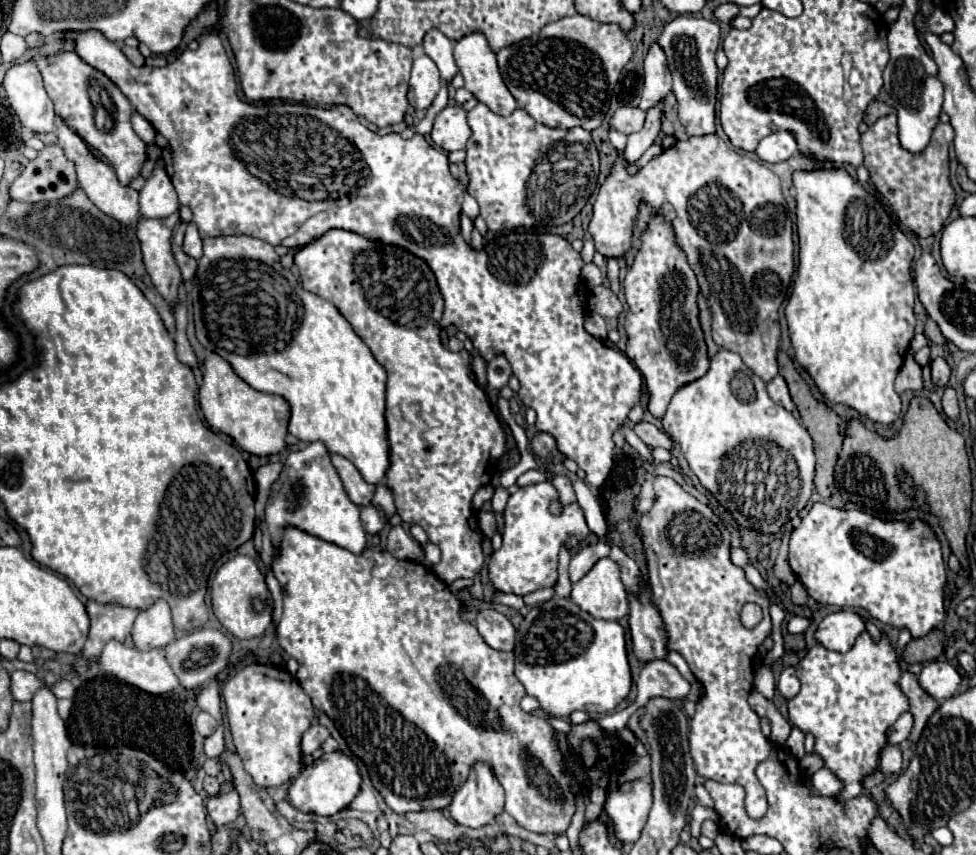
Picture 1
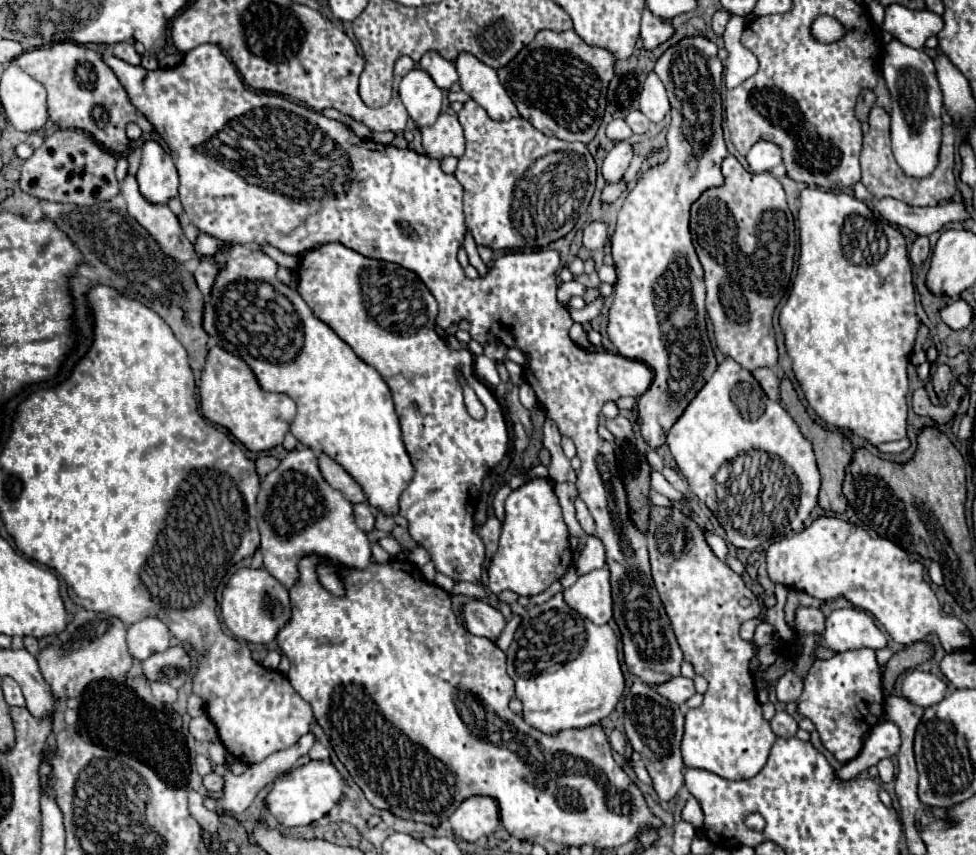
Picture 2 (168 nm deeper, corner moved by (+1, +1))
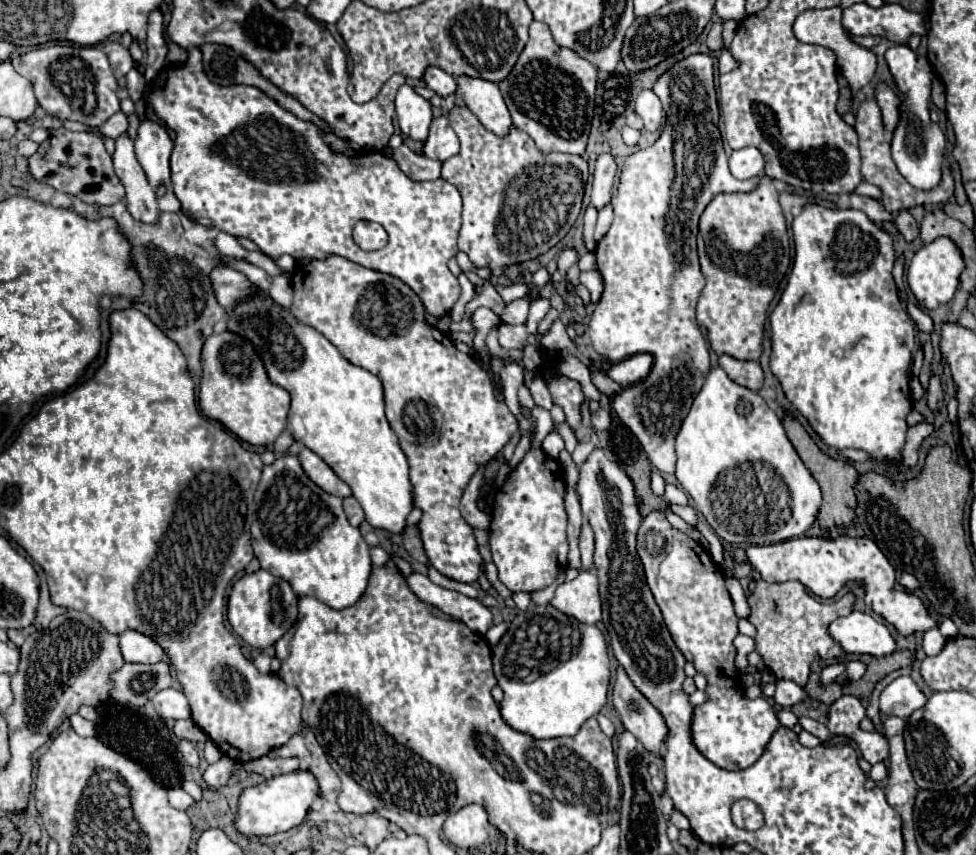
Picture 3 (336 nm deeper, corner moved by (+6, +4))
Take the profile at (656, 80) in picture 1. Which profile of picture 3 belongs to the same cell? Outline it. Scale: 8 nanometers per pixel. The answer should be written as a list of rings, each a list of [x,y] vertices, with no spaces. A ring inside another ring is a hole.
[[[642,90],[636,98],[636,114],[644,120],[644,128],[654,132],[664,124],[664,110],[652,90]]]

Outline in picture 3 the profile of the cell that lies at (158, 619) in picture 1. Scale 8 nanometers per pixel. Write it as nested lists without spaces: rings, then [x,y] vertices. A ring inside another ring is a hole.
[[[126,630],[120,634],[120,650],[126,662],[140,662],[140,664],[154,664],[164,656],[162,646],[146,634],[136,630]]]

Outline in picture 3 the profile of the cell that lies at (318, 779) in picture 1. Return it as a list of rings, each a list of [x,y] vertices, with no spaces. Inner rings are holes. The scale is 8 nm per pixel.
[[[294,770],[290,774],[274,776],[262,784],[242,792],[236,828],[244,836],[286,832],[290,828],[298,826],[306,818],[306,812],[310,812],[310,808],[318,796],[320,796],[320,786],[318,786],[316,776],[310,770]]]

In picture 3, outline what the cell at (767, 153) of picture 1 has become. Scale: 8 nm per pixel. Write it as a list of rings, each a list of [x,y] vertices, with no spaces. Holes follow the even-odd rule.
[[[746,146],[740,150],[734,150],[730,156],[730,172],[738,180],[748,180],[754,176],[760,176],[764,172],[764,156],[758,148]]]

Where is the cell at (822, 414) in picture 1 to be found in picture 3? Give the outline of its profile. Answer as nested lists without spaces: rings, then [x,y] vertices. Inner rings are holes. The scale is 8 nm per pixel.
[[[786,412],[786,416],[784,416],[784,428],[786,428],[786,434],[788,434],[790,442],[794,444],[796,452],[800,454],[802,462],[810,468],[810,472],[814,474],[816,482],[822,488],[822,506],[818,510],[818,522],[820,522],[820,526],[822,528],[832,528],[832,526],[850,524],[852,518],[854,518],[854,484],[858,480],[856,468],[848,460],[836,460],[836,458],[824,454],[814,444],[814,440],[808,436],[808,432],[804,430],[804,426],[790,412]]]

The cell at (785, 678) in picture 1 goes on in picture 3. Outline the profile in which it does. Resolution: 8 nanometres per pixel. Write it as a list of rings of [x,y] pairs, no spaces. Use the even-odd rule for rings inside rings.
[[[778,680],[776,682],[776,694],[774,694],[776,704],[780,704],[782,708],[790,708],[794,704],[802,704],[808,700],[808,694],[802,686],[798,686],[792,680]]]

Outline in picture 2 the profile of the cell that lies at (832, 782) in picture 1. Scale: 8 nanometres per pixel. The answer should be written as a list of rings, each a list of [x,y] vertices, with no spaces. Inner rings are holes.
[[[891,721],[877,723],[869,735],[869,739],[863,745],[863,751],[857,759],[849,761],[843,769],[839,769],[841,779],[853,779],[861,771],[869,769],[871,765],[877,765],[881,759],[893,757],[899,751],[901,737],[899,737],[899,727]]]

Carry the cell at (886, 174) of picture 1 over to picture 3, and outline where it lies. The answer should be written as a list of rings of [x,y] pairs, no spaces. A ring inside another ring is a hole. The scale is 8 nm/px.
[[[868,98],[868,100],[864,100],[864,102],[858,106],[856,126],[854,126],[854,128],[856,128],[858,138],[860,138],[862,178],[882,190],[882,202],[886,204],[886,208],[888,208],[890,212],[908,210],[908,208],[918,206],[918,204],[944,204],[944,202],[954,194],[954,180],[952,180],[950,164],[948,164],[946,158],[944,158],[944,164],[942,164],[942,180],[940,180],[940,184],[938,184],[936,188],[928,190],[928,192],[912,188],[912,186],[902,178],[902,174],[898,172],[896,164],[894,164],[892,158],[890,158],[890,144],[888,144],[888,140],[886,140],[886,128],[884,128],[882,112],[880,112],[880,106],[878,106],[876,98]]]

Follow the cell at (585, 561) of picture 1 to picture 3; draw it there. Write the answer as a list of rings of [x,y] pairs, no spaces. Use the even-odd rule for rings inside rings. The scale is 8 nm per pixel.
[[[588,522],[582,524],[582,534],[580,534],[580,554],[582,554],[582,568],[590,570],[594,566],[594,532]]]

